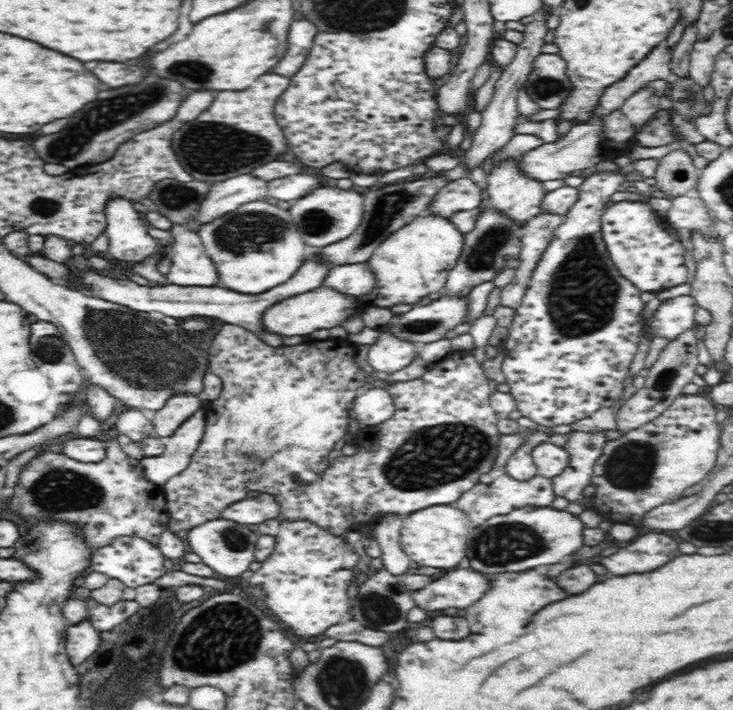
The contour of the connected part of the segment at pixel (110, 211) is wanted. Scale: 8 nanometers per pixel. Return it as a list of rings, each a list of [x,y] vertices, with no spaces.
[[[108,198],[104,204],[108,236],[108,256],[117,261],[141,262],[157,252],[157,240],[148,235],[132,201],[126,198]]]

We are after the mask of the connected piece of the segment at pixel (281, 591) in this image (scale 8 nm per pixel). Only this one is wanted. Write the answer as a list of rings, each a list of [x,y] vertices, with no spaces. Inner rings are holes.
[[[296,521],[279,524],[276,537],[276,546],[272,556],[256,570],[250,578],[250,588],[260,602],[270,608],[274,619],[283,630],[290,632],[296,638],[312,638],[325,634],[330,626],[343,622],[344,616],[349,616],[350,602],[347,594],[348,586],[355,576],[354,568],[358,566],[359,555],[350,543],[340,537],[308,521]]]

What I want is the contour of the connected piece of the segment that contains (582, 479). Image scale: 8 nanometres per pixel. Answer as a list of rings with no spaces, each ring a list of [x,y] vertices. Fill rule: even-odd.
[[[566,432],[563,449],[568,453],[568,465],[553,478],[555,496],[576,501],[583,508],[592,508],[593,501],[582,494],[591,482],[593,466],[605,447],[602,432]]]

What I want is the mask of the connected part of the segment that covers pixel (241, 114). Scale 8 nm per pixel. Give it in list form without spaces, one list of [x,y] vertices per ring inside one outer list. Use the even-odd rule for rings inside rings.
[[[268,72],[246,90],[218,92],[196,120],[185,123],[172,135],[171,148],[187,174],[194,181],[218,183],[249,174],[256,166],[286,153],[287,141],[277,126],[273,107],[288,84],[288,77]]]

